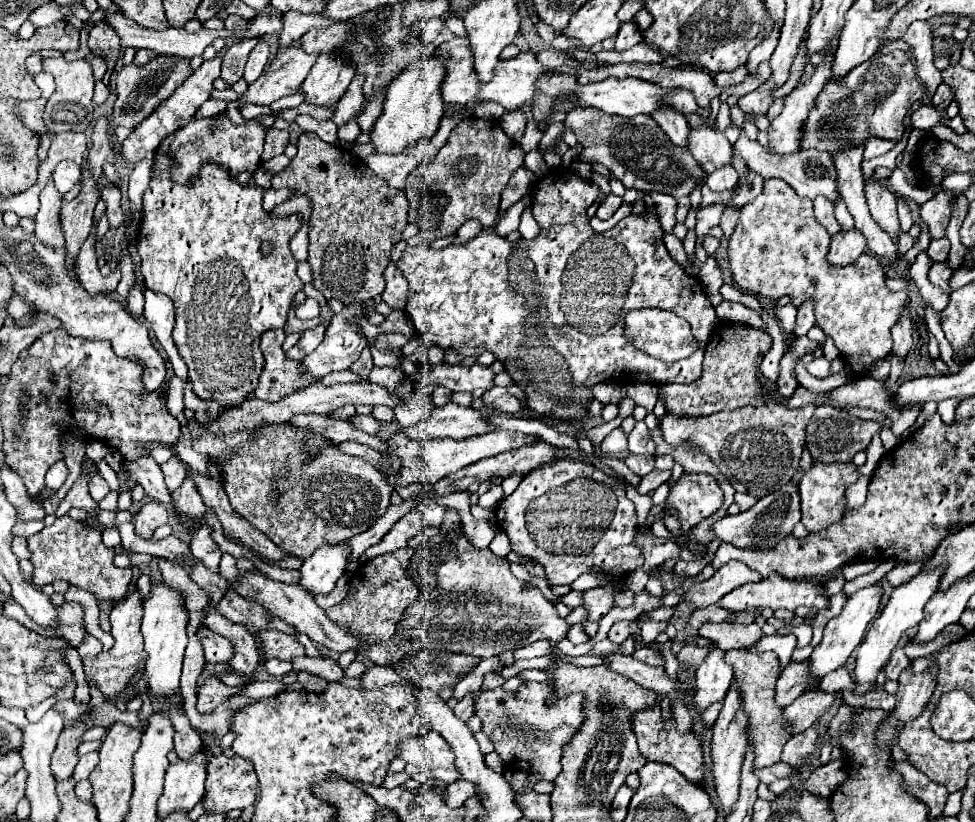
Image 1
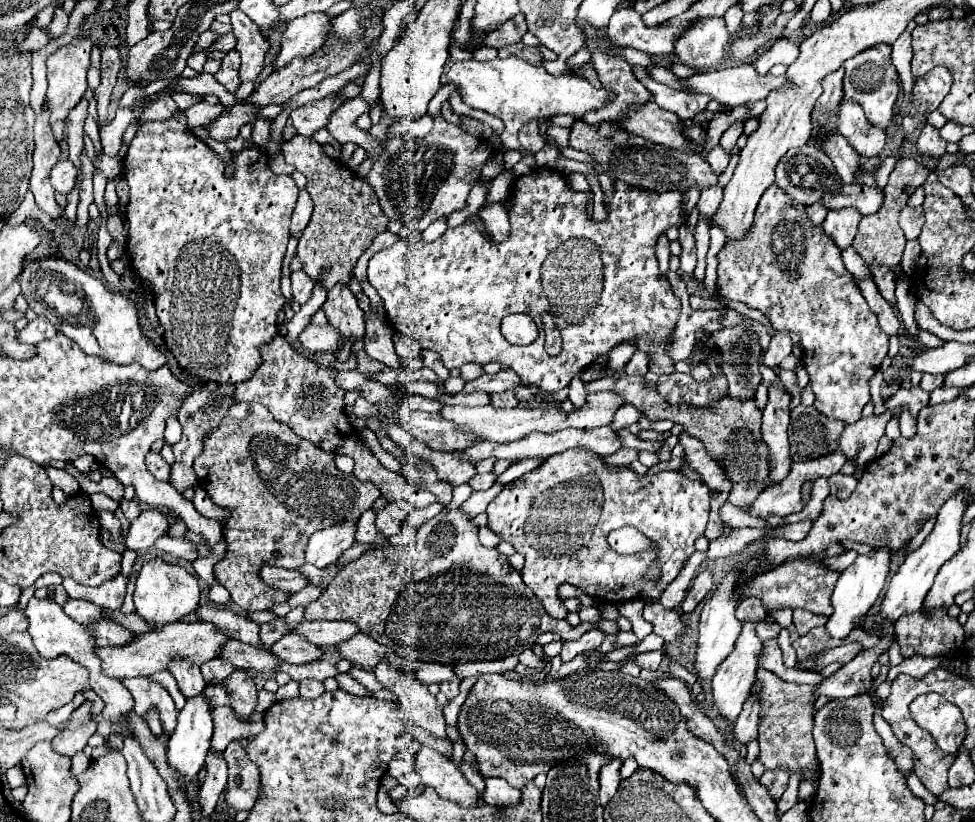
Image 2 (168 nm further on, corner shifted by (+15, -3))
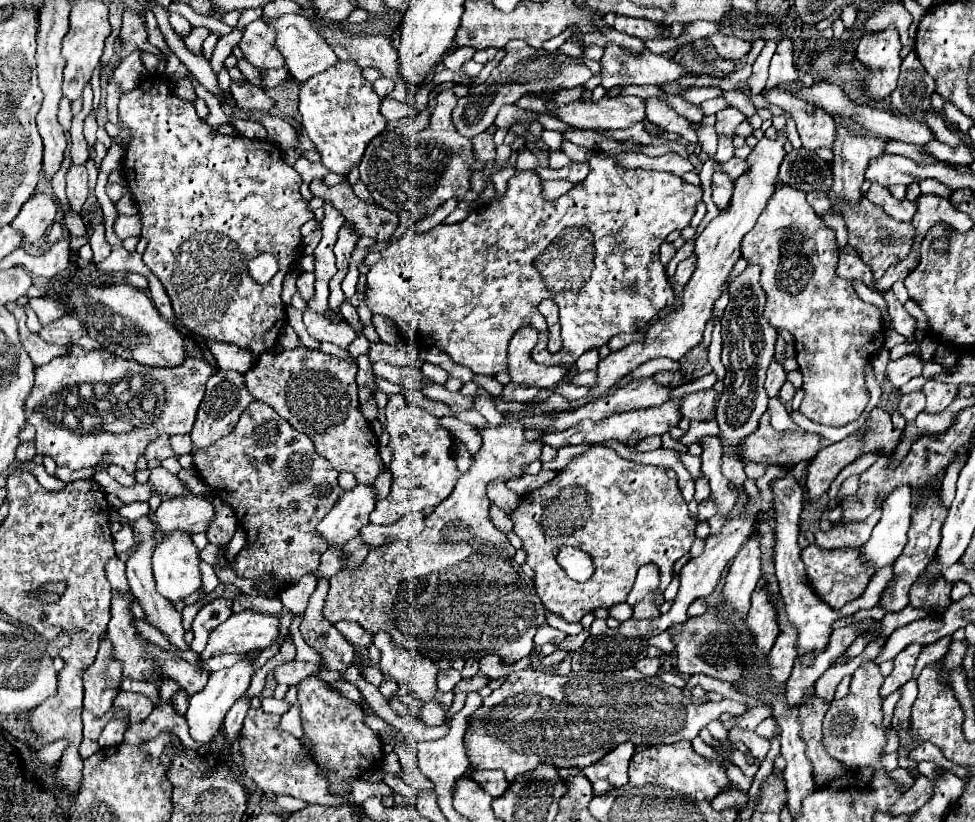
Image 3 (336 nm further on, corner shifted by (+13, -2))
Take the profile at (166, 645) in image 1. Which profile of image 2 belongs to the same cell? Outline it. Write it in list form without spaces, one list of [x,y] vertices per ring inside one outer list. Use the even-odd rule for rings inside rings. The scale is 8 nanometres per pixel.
[[[152,559],[144,563],[138,579],[136,579],[136,591],[134,591],[134,605],[136,613],[152,625],[154,631],[160,631],[168,623],[176,623],[188,613],[192,613],[198,607],[200,601],[200,589],[194,575],[190,575],[186,569],[178,565],[170,565],[162,559]]]

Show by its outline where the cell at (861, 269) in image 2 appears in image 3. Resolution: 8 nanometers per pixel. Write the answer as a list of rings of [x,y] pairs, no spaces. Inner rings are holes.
[[[829,210],[823,217],[822,220],[826,226],[832,228],[835,231],[835,237],[837,244],[840,248],[846,246],[848,243],[847,229],[845,221],[841,216],[834,215],[831,210]]]

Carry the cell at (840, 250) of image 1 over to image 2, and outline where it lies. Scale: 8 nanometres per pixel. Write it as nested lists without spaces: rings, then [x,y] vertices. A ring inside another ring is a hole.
[[[840,209],[840,211],[828,211],[824,223],[822,223],[822,231],[834,239],[836,247],[840,249],[848,249],[852,245],[852,239],[856,235],[856,227],[858,221],[862,219],[862,215],[854,209]]]

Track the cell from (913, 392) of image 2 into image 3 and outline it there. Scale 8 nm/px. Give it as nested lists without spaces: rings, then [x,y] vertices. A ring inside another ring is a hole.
[[[928,380],[924,384],[924,394],[926,394],[926,400],[928,400],[924,412],[936,414],[936,412],[942,412],[958,396],[958,386],[942,384],[942,382],[936,382],[936,380]]]

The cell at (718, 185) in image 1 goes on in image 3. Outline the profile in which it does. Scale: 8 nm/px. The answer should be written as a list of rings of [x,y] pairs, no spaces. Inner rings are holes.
[[[720,136],[720,138],[718,138],[718,152],[716,152],[716,160],[718,160],[718,162],[728,162],[732,156],[734,156],[732,138]]]

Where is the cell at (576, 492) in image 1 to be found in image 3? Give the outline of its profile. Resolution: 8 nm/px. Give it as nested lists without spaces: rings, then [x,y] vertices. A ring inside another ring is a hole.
[[[592,446],[558,472],[554,480],[524,496],[512,520],[514,532],[524,542],[528,564],[536,572],[538,598],[550,612],[562,614],[566,622],[580,622],[582,616],[596,608],[626,602],[638,568],[650,562],[660,570],[660,586],[634,606],[634,618],[656,618],[660,612],[652,604],[654,596],[666,590],[674,576],[676,560],[688,554],[696,540],[696,522],[688,516],[688,504],[676,484],[676,472],[624,460],[606,446]],[[578,528],[582,528],[582,542],[576,536]],[[564,544],[590,554],[596,574],[588,582],[578,584],[568,578],[556,562],[556,554]]]

